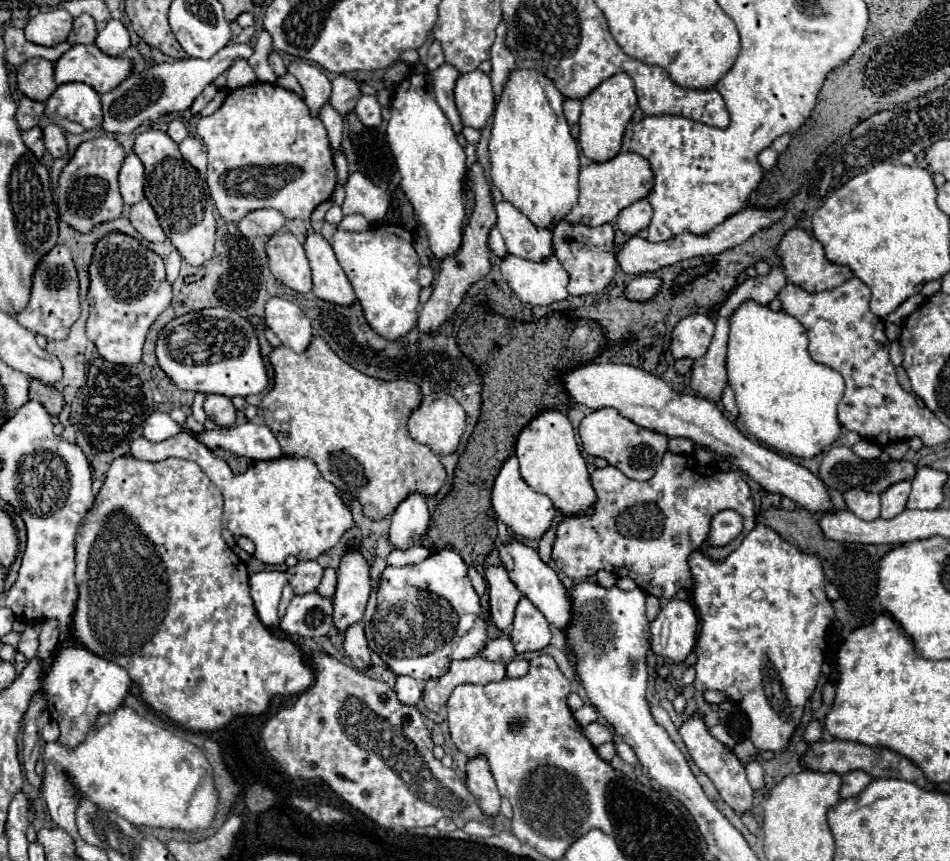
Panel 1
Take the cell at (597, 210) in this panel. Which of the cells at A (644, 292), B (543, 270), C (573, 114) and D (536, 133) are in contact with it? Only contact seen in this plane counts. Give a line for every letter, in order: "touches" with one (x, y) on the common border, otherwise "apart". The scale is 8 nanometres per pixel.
A: apart
B: apart
C: apart
D: touches (578, 192)

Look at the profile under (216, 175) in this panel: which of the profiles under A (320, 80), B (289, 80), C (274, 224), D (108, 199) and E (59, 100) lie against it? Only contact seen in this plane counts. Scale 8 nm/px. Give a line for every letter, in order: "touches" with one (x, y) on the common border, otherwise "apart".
A: touches (309, 108)
B: touches (289, 90)
C: touches (262, 208)
D: apart
E: apart

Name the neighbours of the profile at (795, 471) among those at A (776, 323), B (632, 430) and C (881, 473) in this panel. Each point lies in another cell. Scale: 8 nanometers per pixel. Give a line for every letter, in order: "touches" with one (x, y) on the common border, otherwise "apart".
A: touches (768, 446)
B: touches (633, 421)
C: touches (822, 481)

